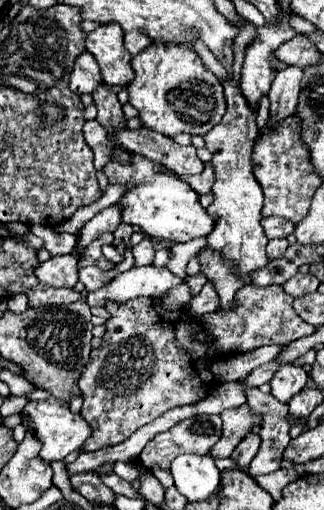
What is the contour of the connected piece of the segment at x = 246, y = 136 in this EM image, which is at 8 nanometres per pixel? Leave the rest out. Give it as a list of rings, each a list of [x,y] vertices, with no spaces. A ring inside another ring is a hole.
[[[243,22],[239,26],[239,36],[233,40],[233,72],[227,72],[221,62],[213,56],[213,52],[209,52],[209,48],[205,48],[205,44],[201,44],[201,40],[191,40],[191,48],[201,56],[203,64],[221,78],[221,84],[225,88],[225,100],[227,100],[227,112],[223,116],[223,120],[211,128],[211,132],[205,134],[205,142],[207,142],[207,150],[213,152],[213,166],[215,166],[215,184],[213,184],[213,194],[215,200],[213,204],[207,208],[207,212],[211,216],[215,216],[215,228],[213,232],[207,236],[207,248],[211,250],[201,250],[199,252],[199,260],[201,260],[201,270],[207,274],[207,278],[215,284],[219,298],[221,298],[221,308],[231,308],[233,300],[235,300],[235,292],[243,286],[249,284],[249,272],[263,268],[269,258],[265,256],[265,244],[267,238],[263,234],[261,228],[261,208],[263,208],[263,190],[251,170],[251,150],[253,150],[253,142],[257,138],[257,110],[251,108],[251,104],[245,100],[245,96],[241,96],[241,88],[239,88],[239,76],[241,76],[241,68],[243,68],[243,58],[245,58],[245,48],[251,44],[251,40],[257,38],[257,26],[253,26],[251,22]],[[229,262],[237,264],[237,272],[233,270],[233,266]]]

